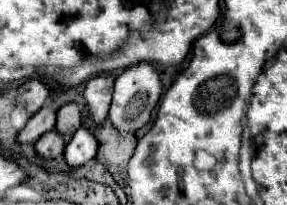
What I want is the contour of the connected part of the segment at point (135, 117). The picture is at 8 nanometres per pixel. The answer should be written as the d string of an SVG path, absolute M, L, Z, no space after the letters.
M140 62L128 70L124 70L114 84L114 96L112 96L112 106L110 106L110 122L118 130L118 134L128 134L128 132L138 132L144 124L150 122L152 110L156 108L158 100L162 94L162 84L158 78L158 72L152 68L148 62Z

